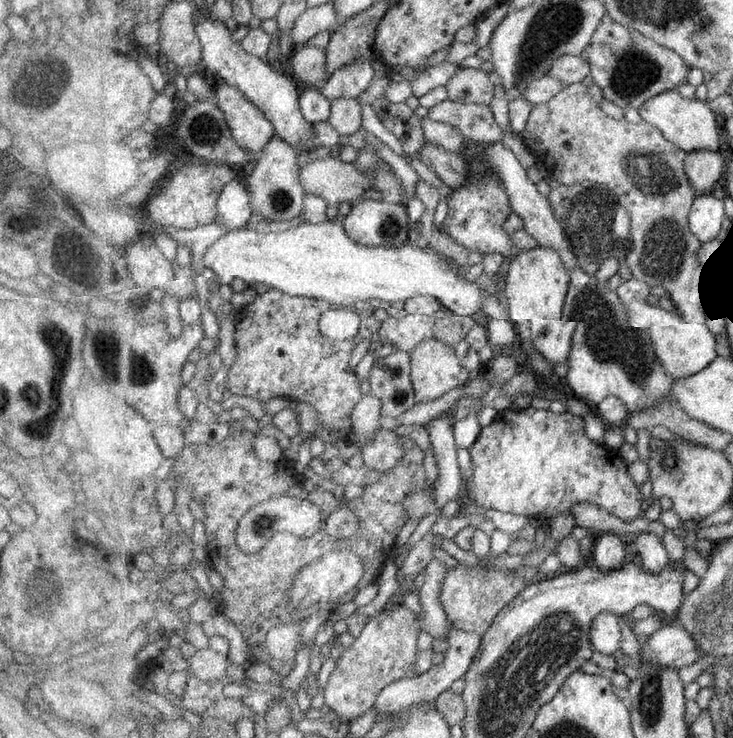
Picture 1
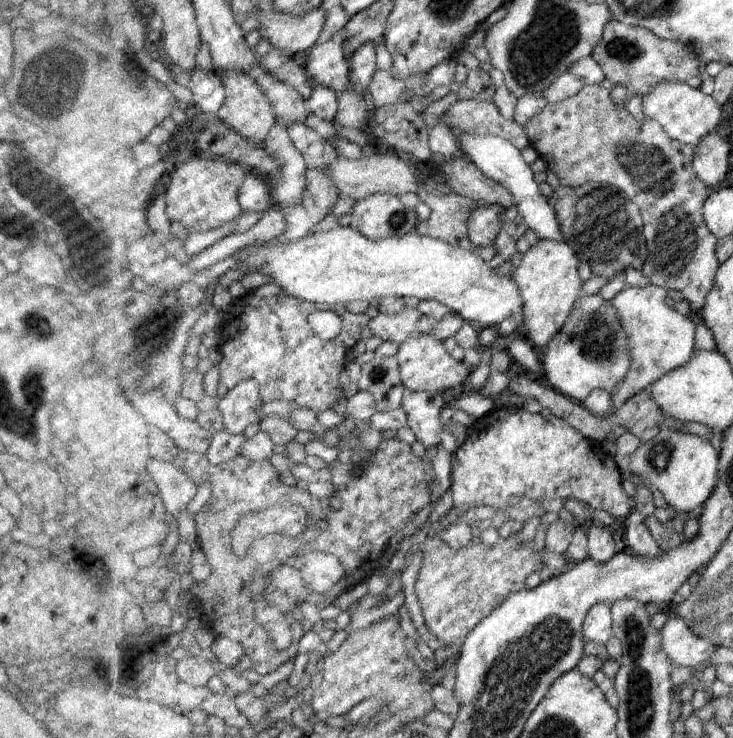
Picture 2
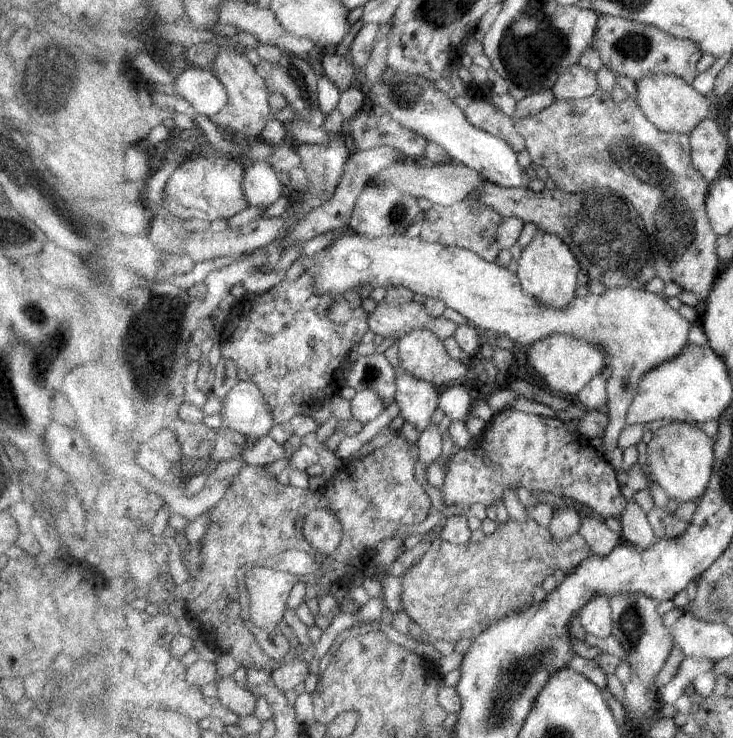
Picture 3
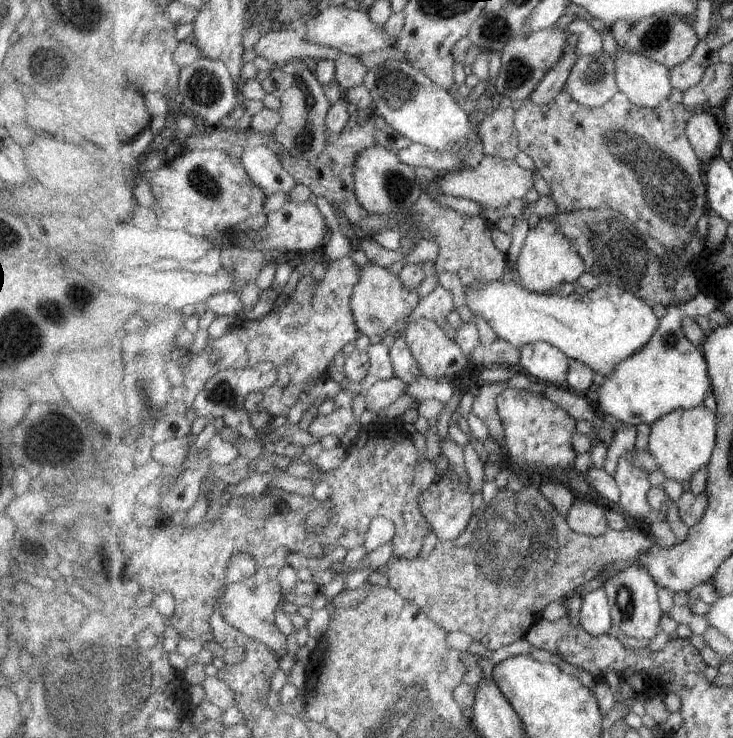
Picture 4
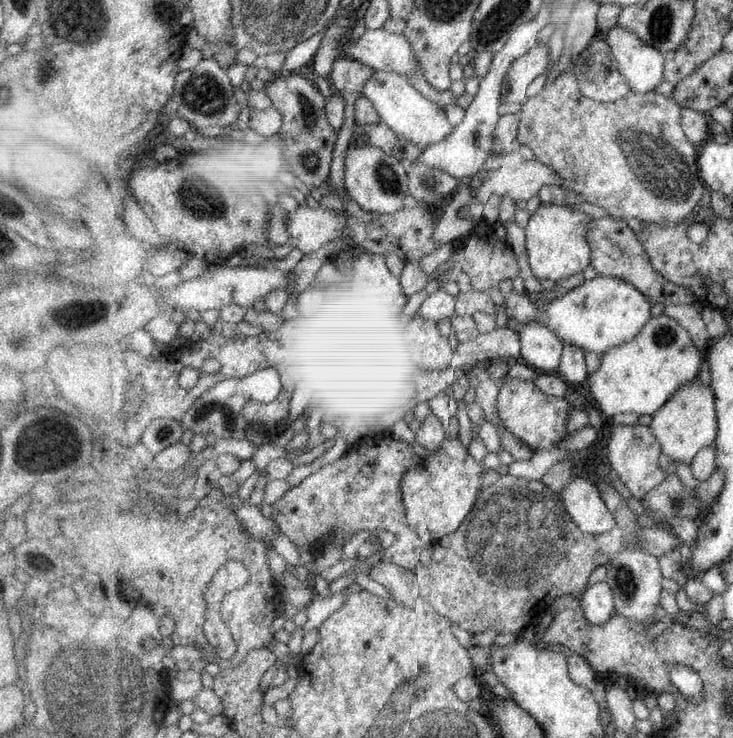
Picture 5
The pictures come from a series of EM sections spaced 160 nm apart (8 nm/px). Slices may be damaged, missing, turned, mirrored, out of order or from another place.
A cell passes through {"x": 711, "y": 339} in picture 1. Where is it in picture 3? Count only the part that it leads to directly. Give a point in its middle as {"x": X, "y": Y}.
{"x": 641, "y": 332}

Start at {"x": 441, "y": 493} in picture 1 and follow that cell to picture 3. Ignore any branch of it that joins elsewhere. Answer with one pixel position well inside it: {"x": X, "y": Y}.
{"x": 418, "y": 399}

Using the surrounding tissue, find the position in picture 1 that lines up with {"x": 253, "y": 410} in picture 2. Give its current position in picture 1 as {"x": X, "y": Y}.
{"x": 262, "y": 410}

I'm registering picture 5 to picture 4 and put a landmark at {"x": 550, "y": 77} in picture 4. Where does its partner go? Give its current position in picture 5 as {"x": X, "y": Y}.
{"x": 552, "y": 70}

